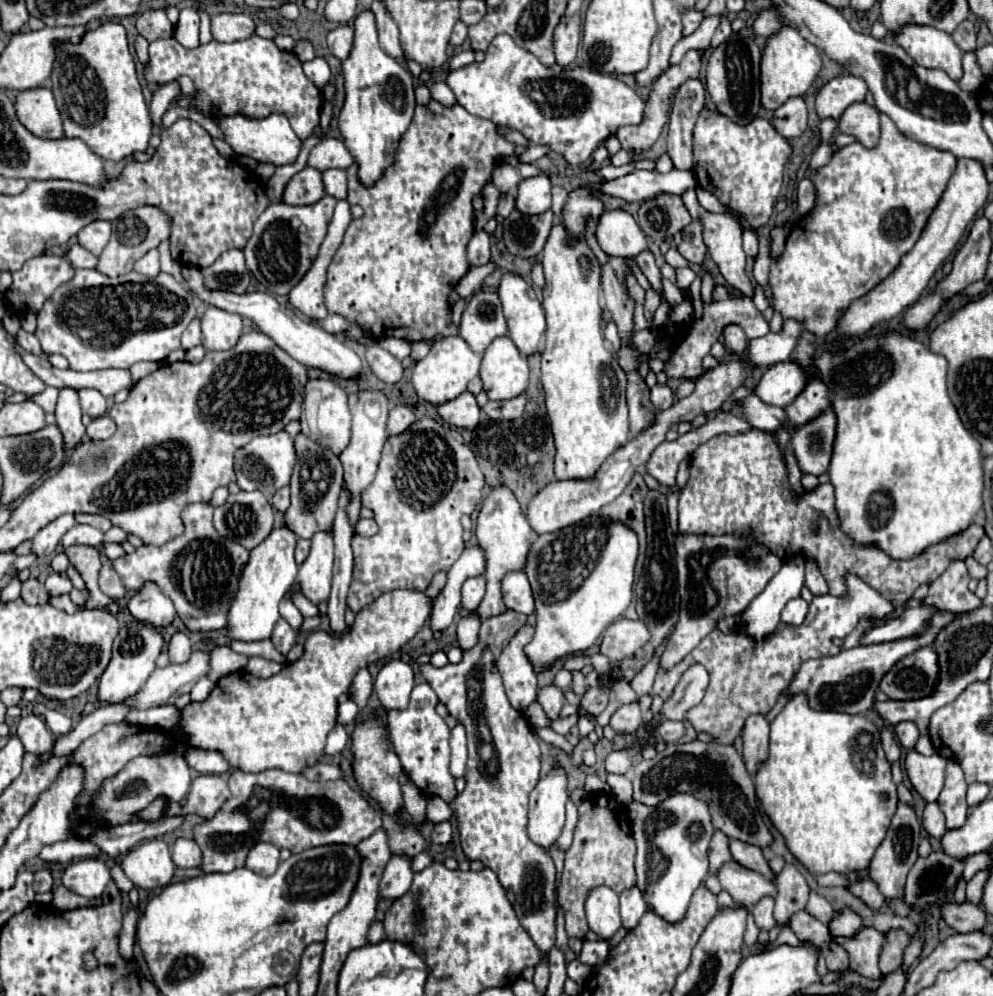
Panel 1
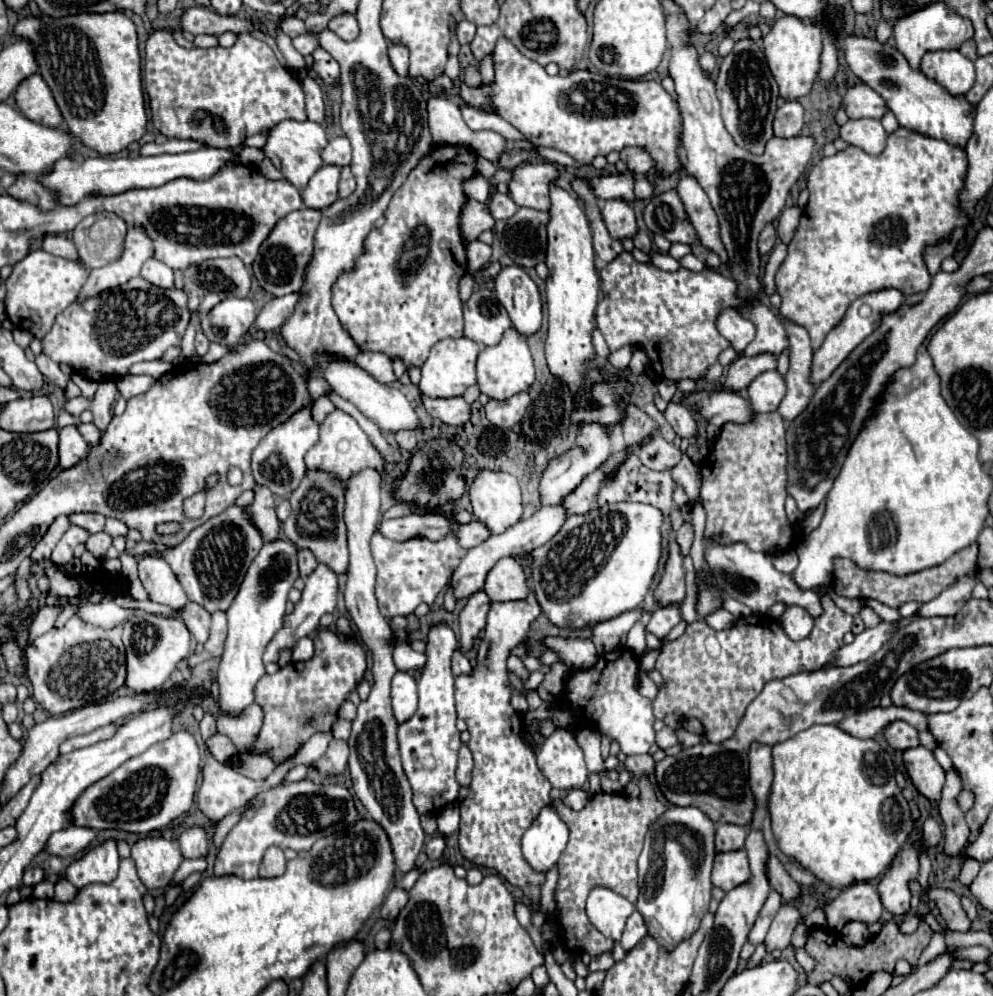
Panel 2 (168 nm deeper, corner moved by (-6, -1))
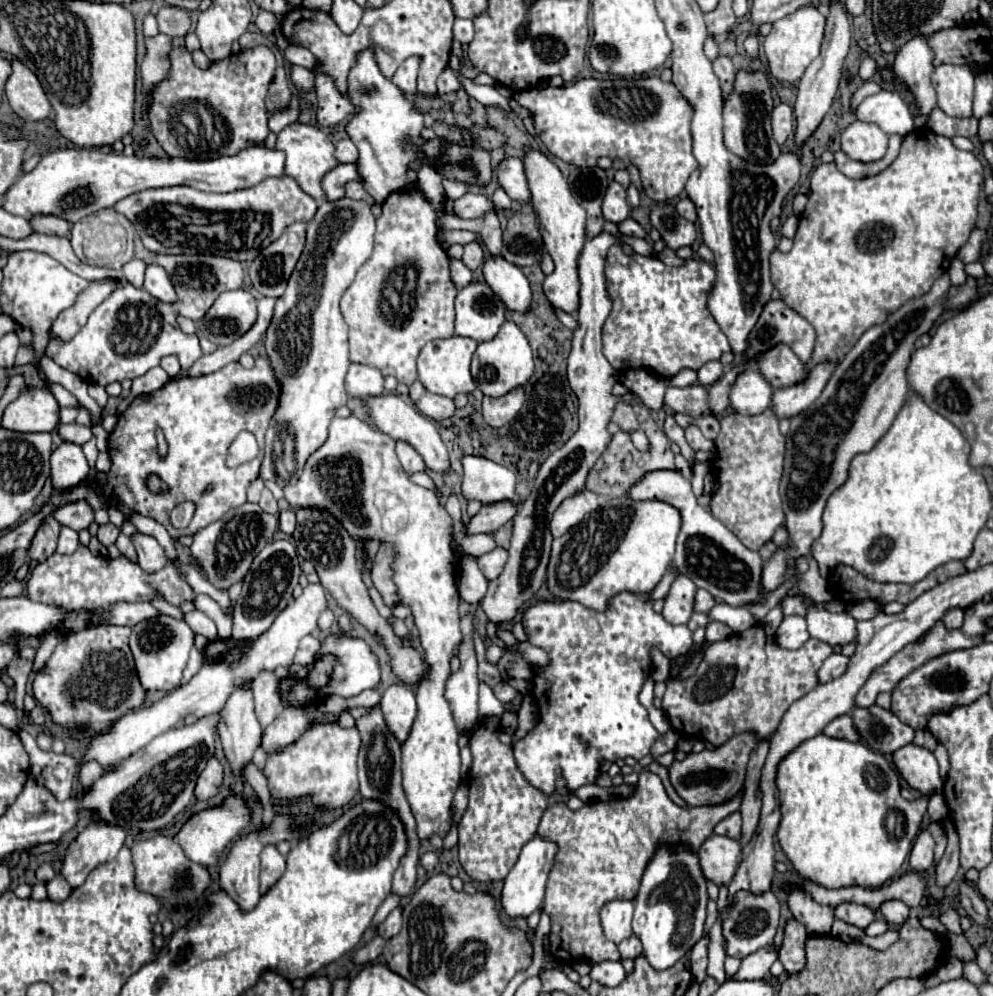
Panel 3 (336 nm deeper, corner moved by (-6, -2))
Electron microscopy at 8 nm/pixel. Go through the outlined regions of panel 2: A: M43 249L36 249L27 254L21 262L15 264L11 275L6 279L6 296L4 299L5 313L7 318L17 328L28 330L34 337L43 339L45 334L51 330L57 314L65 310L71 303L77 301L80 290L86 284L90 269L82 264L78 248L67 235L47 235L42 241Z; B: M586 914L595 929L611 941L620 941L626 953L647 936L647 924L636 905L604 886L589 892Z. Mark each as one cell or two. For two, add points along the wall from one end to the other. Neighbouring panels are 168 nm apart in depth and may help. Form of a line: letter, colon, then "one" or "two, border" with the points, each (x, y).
A: two, border (41, 249), (70, 261), (81, 263)
B: two, border (635, 908), (626, 918), (620, 940)

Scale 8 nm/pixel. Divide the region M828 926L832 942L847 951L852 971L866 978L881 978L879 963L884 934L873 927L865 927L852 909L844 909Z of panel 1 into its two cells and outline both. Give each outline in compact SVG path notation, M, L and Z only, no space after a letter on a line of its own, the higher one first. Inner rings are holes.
M844 909L838 917L828 923L828 926L832 938L854 938L865 927L861 917L852 909Z
M864 927L854 938L832 938L832 942L841 945L849 955L852 971L866 978L881 978L880 953L884 946L884 934L873 927Z

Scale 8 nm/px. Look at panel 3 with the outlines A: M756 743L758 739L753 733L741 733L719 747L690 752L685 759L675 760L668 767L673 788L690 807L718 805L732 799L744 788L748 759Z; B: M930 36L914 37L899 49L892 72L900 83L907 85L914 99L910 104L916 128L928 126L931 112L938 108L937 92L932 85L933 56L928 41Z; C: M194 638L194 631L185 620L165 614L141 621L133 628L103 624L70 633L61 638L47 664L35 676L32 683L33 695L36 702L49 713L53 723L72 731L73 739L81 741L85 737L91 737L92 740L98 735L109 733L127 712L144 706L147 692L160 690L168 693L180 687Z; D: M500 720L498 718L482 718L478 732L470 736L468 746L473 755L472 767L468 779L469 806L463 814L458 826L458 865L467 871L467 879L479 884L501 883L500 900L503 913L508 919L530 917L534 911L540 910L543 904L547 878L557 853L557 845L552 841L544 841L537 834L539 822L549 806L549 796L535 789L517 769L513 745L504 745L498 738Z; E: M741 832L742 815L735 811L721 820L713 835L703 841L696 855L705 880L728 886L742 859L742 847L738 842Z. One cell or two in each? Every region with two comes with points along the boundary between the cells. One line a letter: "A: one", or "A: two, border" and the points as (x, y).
A: one
B: one
C: two, border (132, 628), (128, 645), (133, 657), (134, 669), (138, 680), (147, 691)
D: two, border (536, 835), (521, 848), (517, 859), (501, 883)
E: two, border (714, 833), (725, 834), (737, 840)

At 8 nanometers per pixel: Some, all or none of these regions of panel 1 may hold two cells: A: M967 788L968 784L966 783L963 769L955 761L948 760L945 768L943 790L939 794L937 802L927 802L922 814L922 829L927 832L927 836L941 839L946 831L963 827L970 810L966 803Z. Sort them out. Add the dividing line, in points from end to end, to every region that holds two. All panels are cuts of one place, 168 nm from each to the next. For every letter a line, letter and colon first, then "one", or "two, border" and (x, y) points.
A: two, border (937, 802), (944, 816), (944, 825), (948, 829)

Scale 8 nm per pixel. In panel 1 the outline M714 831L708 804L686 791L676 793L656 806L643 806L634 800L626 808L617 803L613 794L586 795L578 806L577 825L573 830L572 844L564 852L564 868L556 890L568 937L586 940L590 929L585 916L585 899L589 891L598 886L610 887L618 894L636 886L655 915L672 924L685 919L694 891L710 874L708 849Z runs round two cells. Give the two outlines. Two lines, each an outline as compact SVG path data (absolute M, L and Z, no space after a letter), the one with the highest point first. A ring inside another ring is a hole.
M686 791L676 793L656 806L643 806L633 801L626 806L626 814L630 819L634 842L636 842L635 872L636 887L643 894L648 909L667 923L676 924L685 919L694 891L705 883L709 876L708 849L715 828L712 825L708 804L696 799Z
M613 794L585 796L578 806L578 820L573 830L572 844L564 855L564 868L556 890L558 906L564 912L568 937L586 940L590 929L584 906L589 891L593 887L606 886L620 894L636 886L636 842L630 830L626 808L617 803Z

